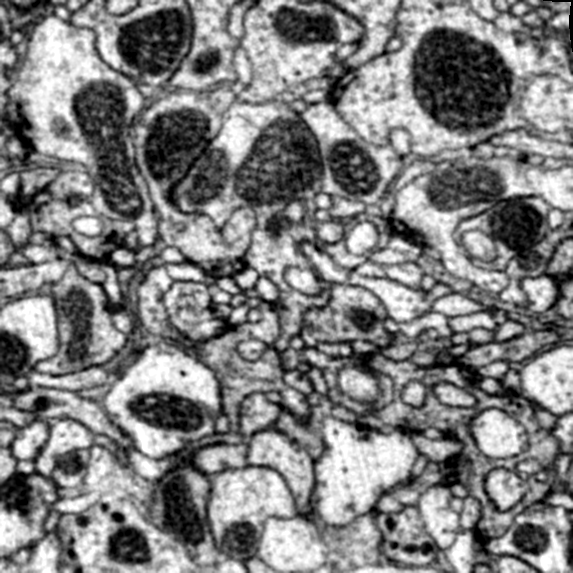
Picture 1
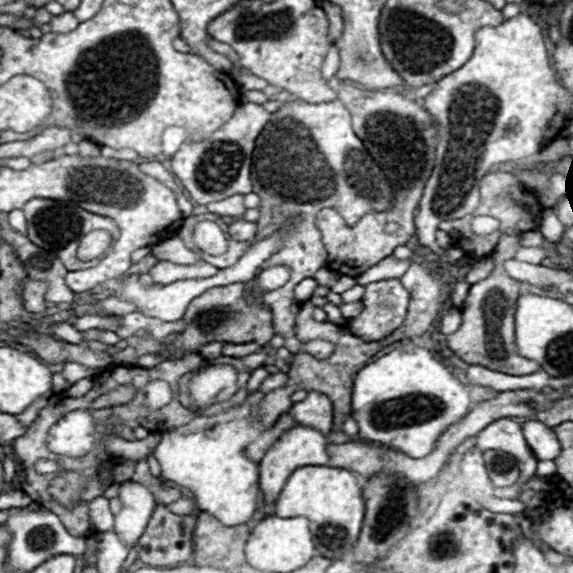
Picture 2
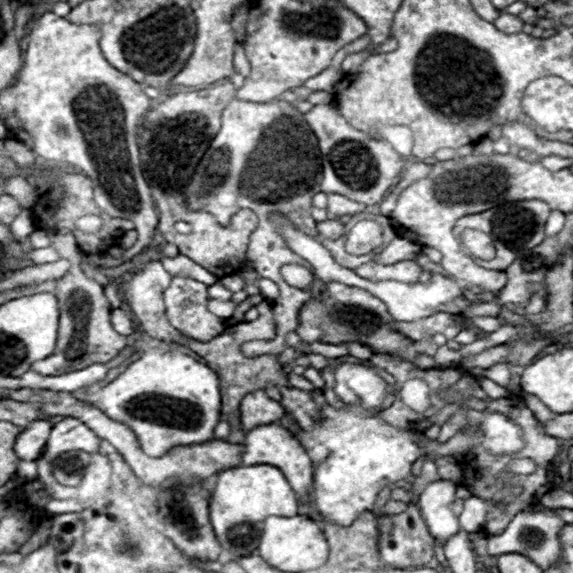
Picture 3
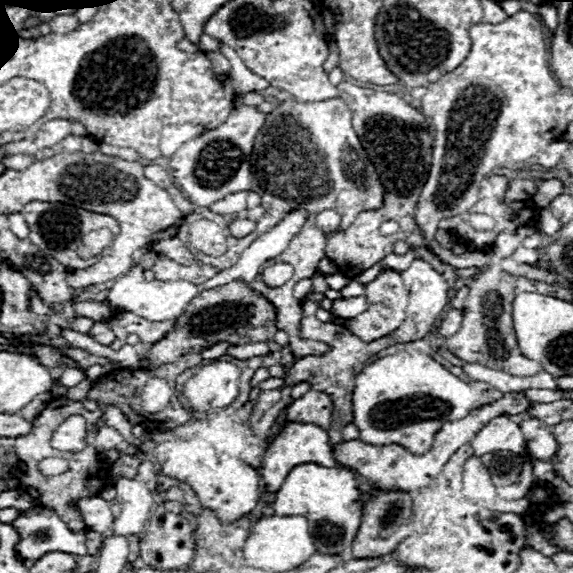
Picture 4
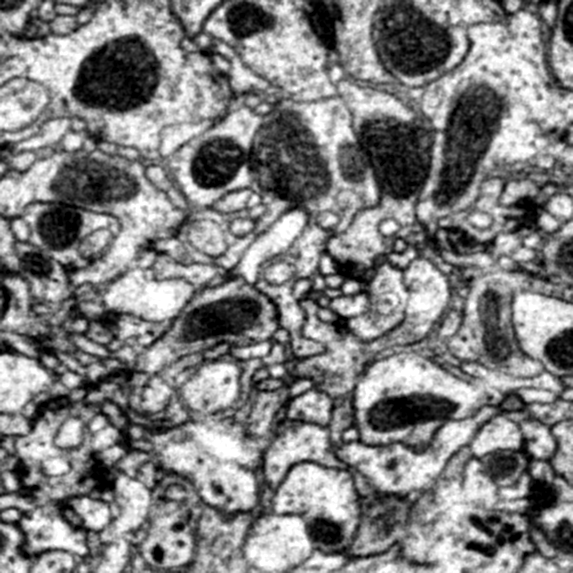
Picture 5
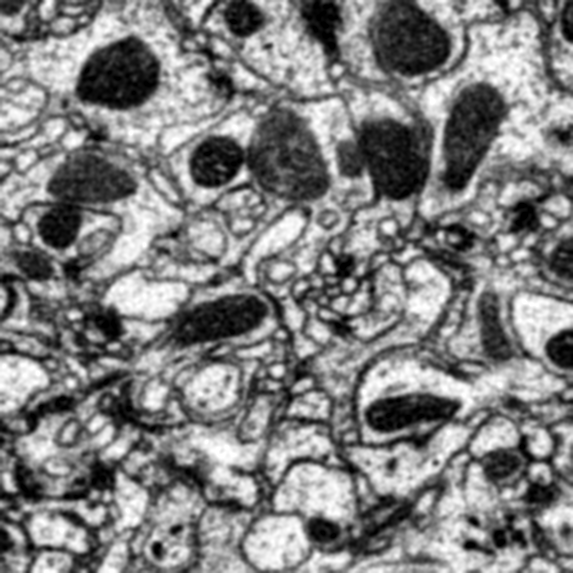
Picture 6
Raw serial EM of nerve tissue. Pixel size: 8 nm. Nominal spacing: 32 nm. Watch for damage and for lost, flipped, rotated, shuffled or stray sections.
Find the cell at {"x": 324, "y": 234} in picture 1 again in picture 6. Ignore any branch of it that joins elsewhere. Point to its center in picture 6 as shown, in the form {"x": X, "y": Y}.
{"x": 242, "y": 225}

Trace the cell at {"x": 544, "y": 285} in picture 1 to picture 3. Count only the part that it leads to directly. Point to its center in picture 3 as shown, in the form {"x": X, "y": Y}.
{"x": 537, "y": 305}

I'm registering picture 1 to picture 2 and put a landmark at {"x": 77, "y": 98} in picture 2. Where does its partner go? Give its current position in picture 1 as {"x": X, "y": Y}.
{"x": 495, "y": 98}

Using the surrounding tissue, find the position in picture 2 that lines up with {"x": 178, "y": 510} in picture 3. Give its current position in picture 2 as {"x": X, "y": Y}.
{"x": 394, "y": 510}

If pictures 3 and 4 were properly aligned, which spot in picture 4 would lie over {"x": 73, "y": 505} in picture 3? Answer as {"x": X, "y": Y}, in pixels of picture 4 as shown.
{"x": 499, "y": 505}

